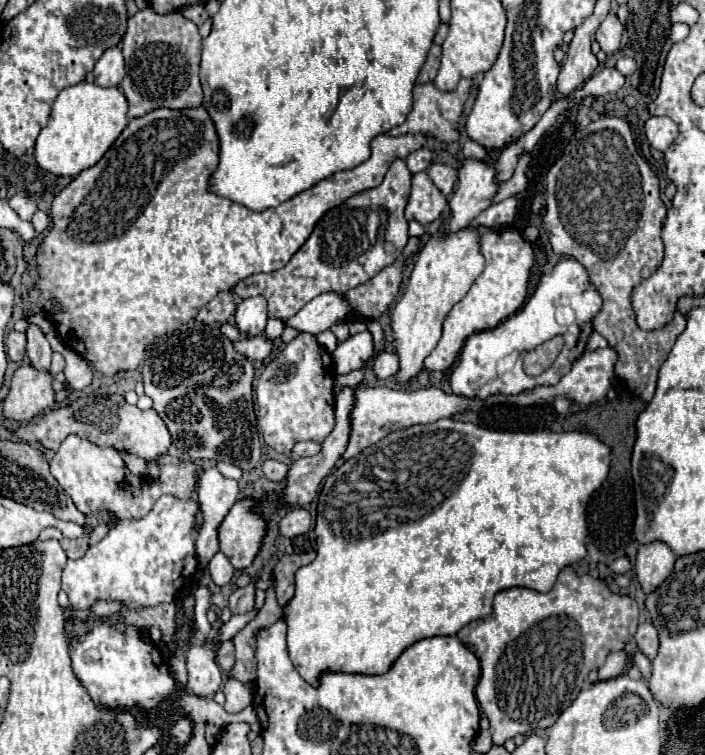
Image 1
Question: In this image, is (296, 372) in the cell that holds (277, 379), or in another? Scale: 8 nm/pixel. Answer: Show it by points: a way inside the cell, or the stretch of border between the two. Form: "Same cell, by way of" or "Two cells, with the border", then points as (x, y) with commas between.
Same cell, by way of (285, 371)

